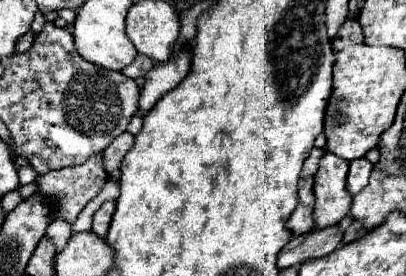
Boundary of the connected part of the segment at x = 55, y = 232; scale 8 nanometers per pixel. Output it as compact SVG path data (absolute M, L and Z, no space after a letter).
M53 221L47 227L47 237L51 237L55 241L55 255L63 249L63 245L67 245L71 235L73 235L73 229L71 229L71 225L67 225L67 221Z

